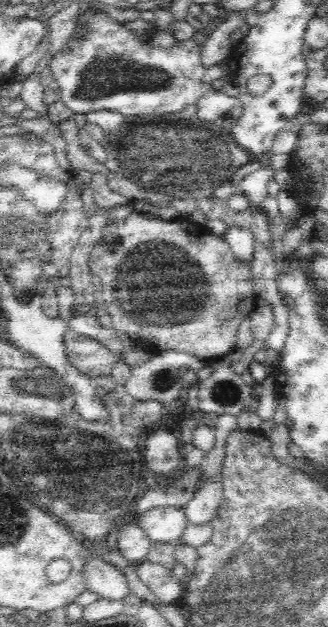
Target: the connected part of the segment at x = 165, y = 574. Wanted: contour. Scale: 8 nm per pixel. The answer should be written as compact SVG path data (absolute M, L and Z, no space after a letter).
M147 560L134 566L137 575L157 597L159 604L171 605L186 596L185 583L172 577L171 571Z

